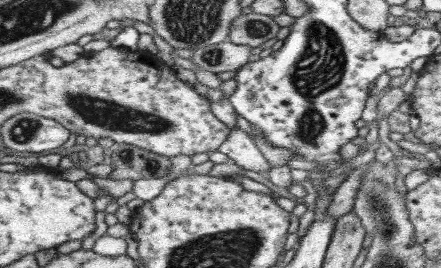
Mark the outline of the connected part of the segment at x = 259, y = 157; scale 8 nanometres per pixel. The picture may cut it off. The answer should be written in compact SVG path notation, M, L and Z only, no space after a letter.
M237 125L230 129L228 138L219 146L218 151L225 153L230 161L237 163L243 169L256 171L257 173L263 173L271 169L265 156L255 146L251 136Z

